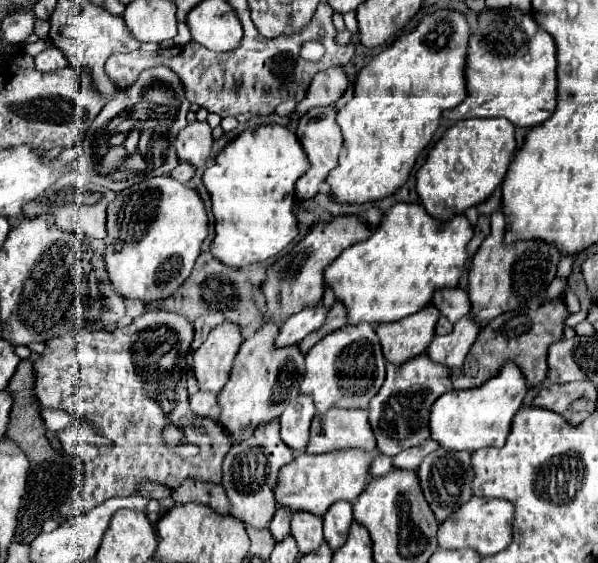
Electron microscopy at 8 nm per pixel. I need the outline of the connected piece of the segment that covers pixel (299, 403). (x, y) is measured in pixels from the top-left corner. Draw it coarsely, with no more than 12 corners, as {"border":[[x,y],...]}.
{"border":[[300,395],[280,415],[282,441],[304,451],[316,415],[310,395]]}

